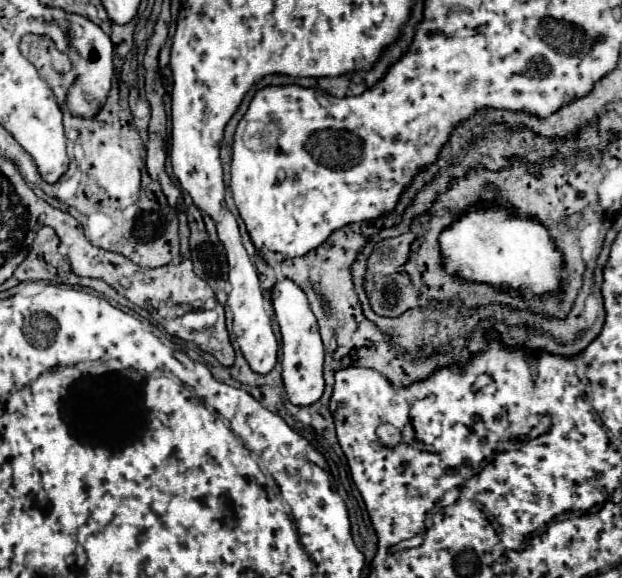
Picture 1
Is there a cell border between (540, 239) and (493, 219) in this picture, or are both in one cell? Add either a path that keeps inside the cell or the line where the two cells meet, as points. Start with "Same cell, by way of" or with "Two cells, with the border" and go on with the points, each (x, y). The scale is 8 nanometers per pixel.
Same cell, by way of (515, 235)

